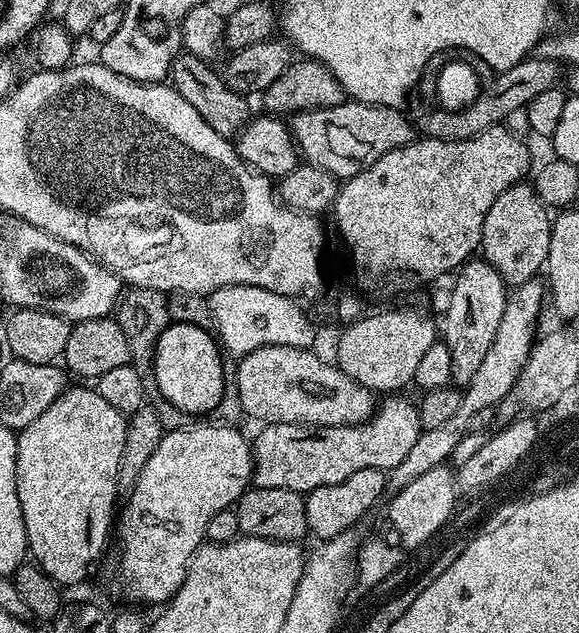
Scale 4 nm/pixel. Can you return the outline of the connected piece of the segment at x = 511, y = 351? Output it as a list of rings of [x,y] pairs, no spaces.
[[[539,277],[519,285],[510,292],[491,351],[483,359],[479,370],[475,371],[471,383],[464,388],[457,414],[441,423],[437,429],[422,428],[419,439],[415,441],[415,447],[411,447],[411,452],[407,454],[407,459],[403,459],[403,463],[399,463],[399,467],[395,467],[388,474],[387,485],[390,490],[396,491],[407,487],[407,483],[419,479],[419,475],[445,465],[452,458],[455,447],[459,447],[459,439],[463,439],[471,431],[469,421],[475,415],[479,415],[479,411],[483,411],[481,405],[487,406],[488,409],[496,408],[513,389],[535,344],[535,327],[544,297],[546,300],[547,287],[544,280]]]

